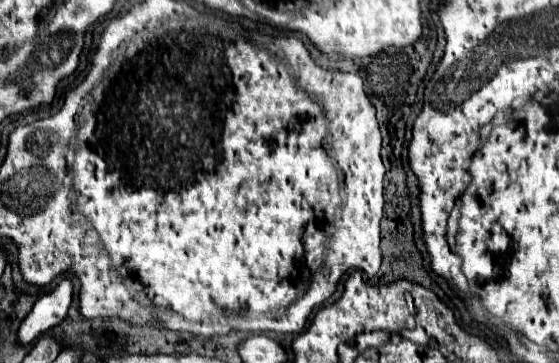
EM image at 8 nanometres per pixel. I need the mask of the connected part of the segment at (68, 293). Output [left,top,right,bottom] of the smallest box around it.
[16,280,72,346]

